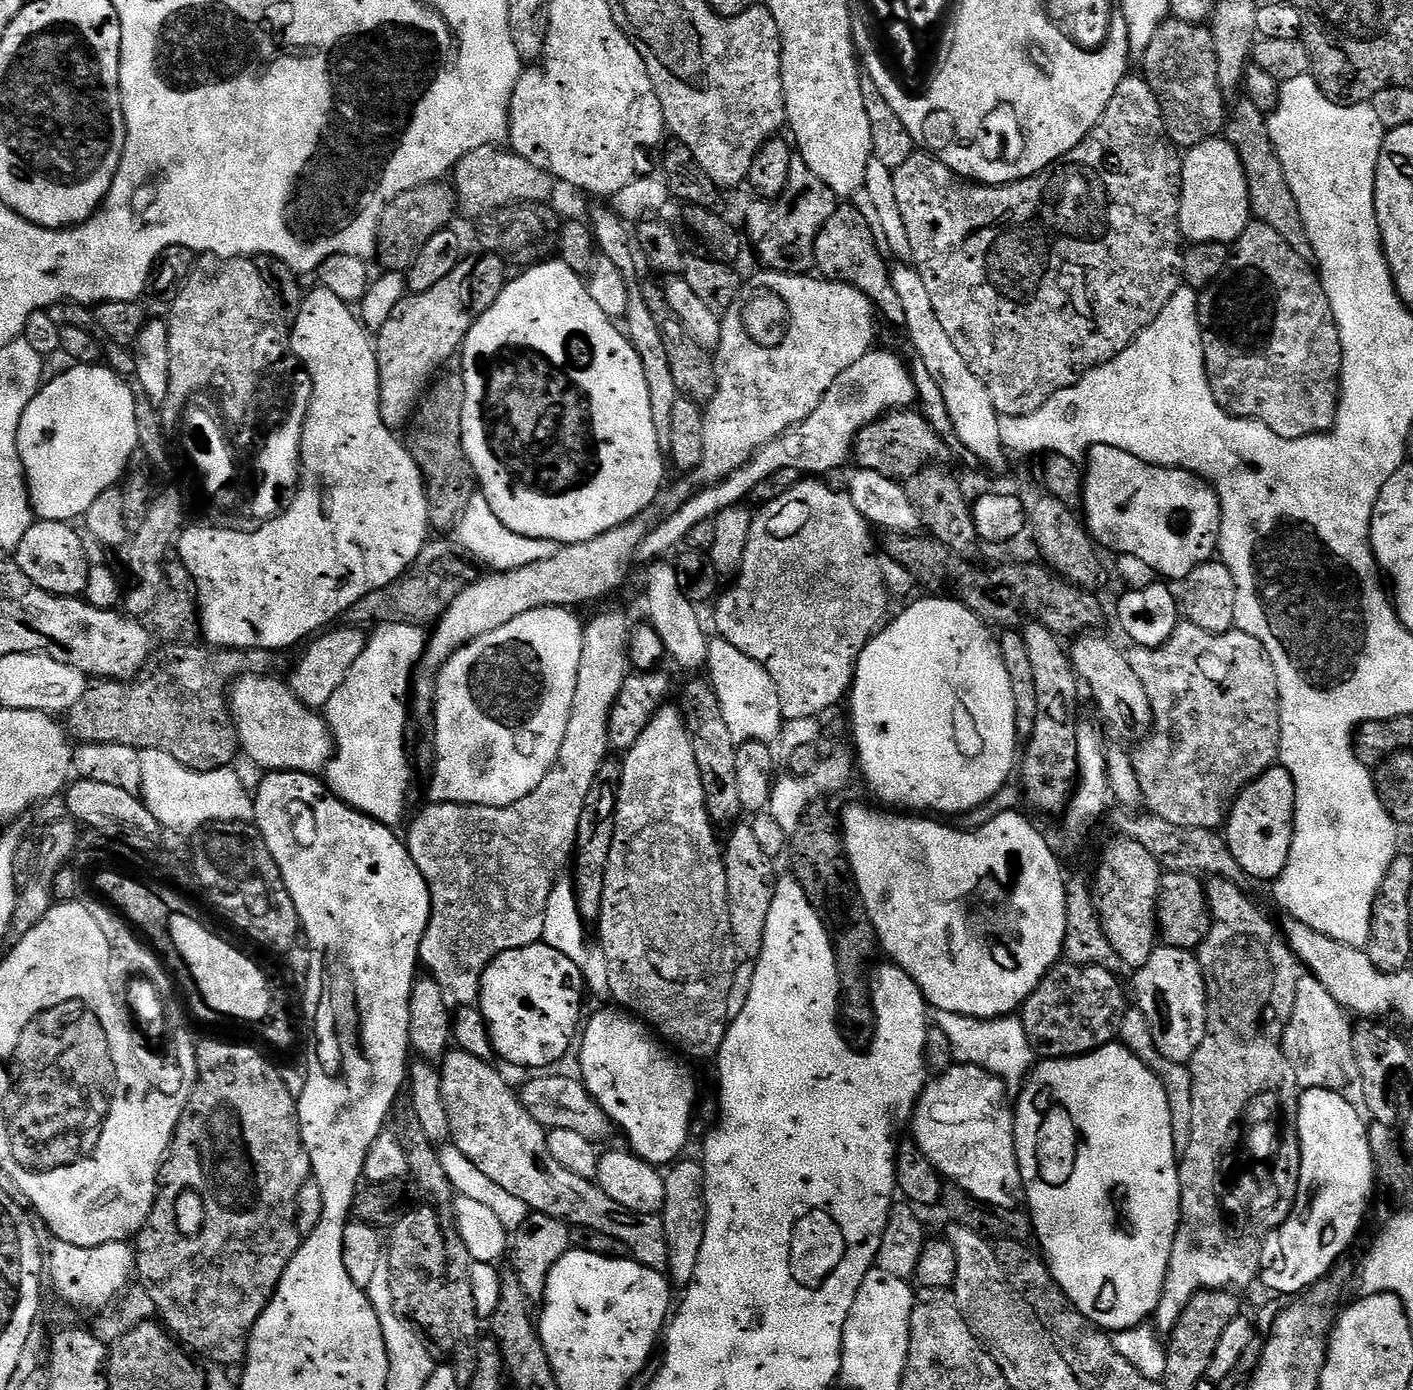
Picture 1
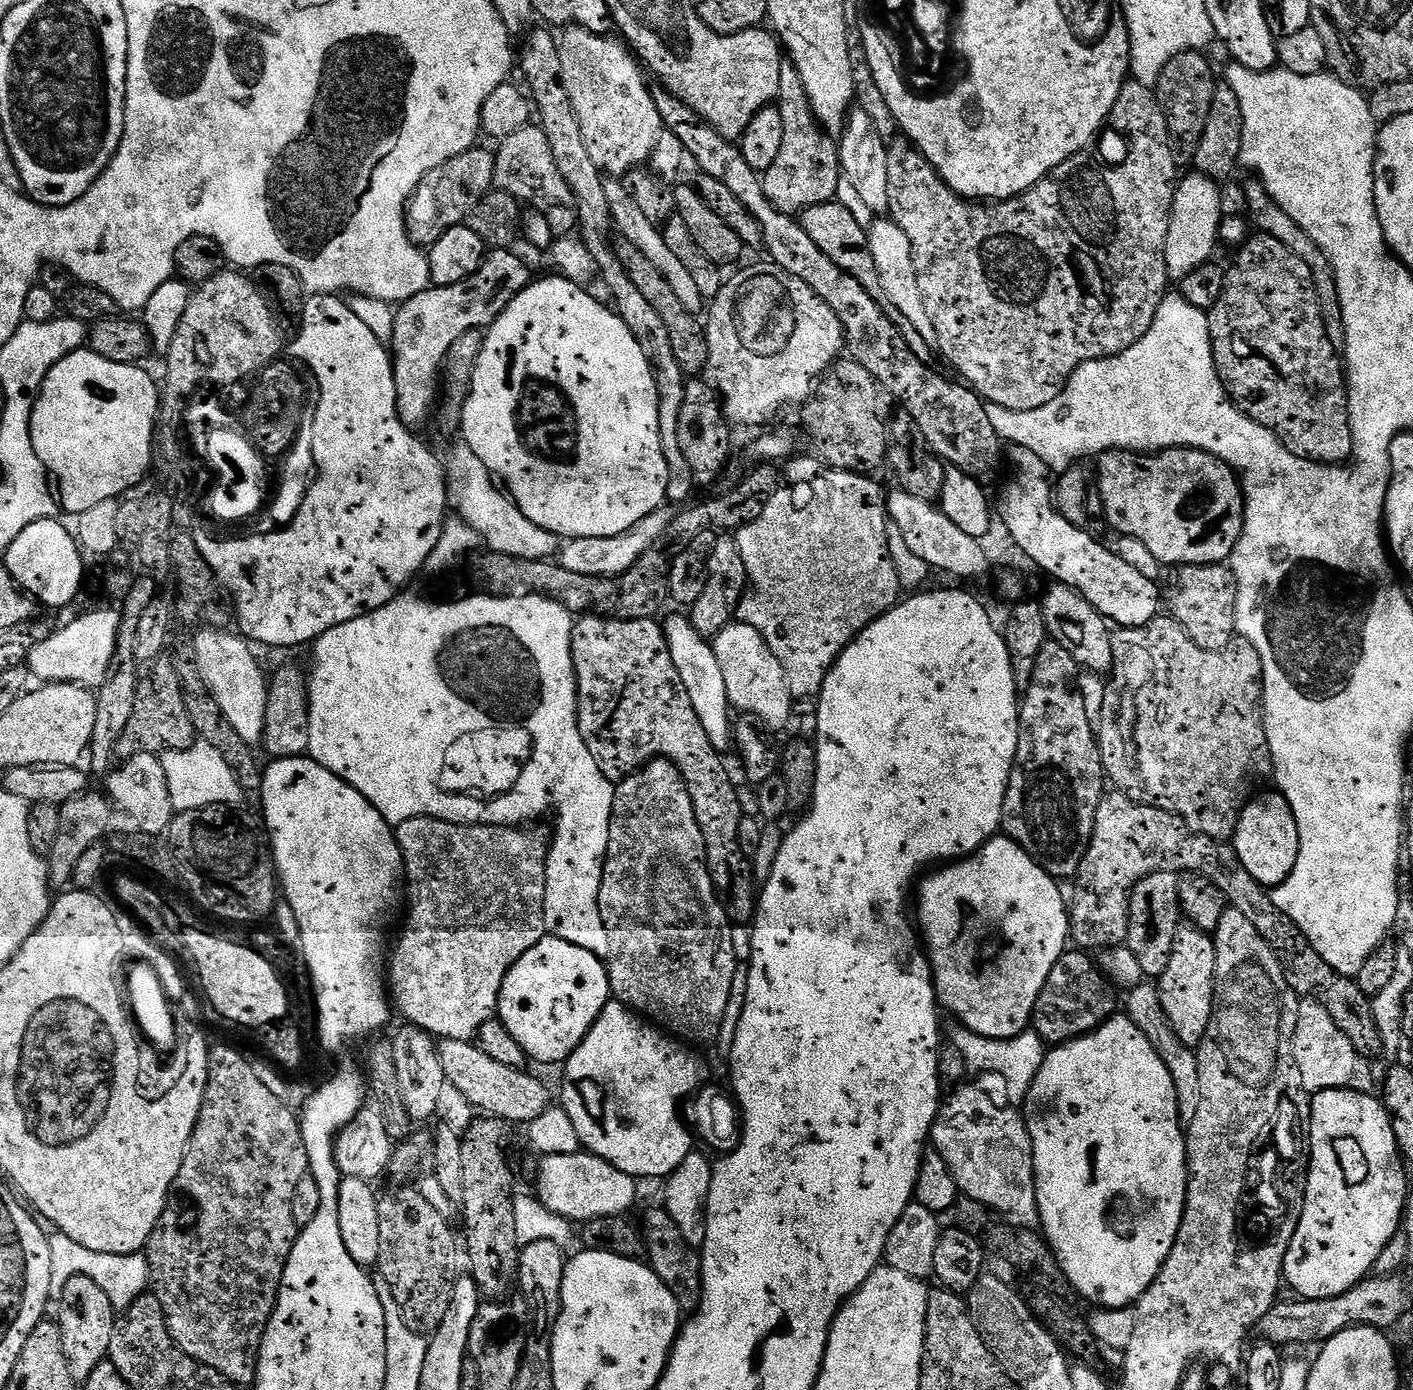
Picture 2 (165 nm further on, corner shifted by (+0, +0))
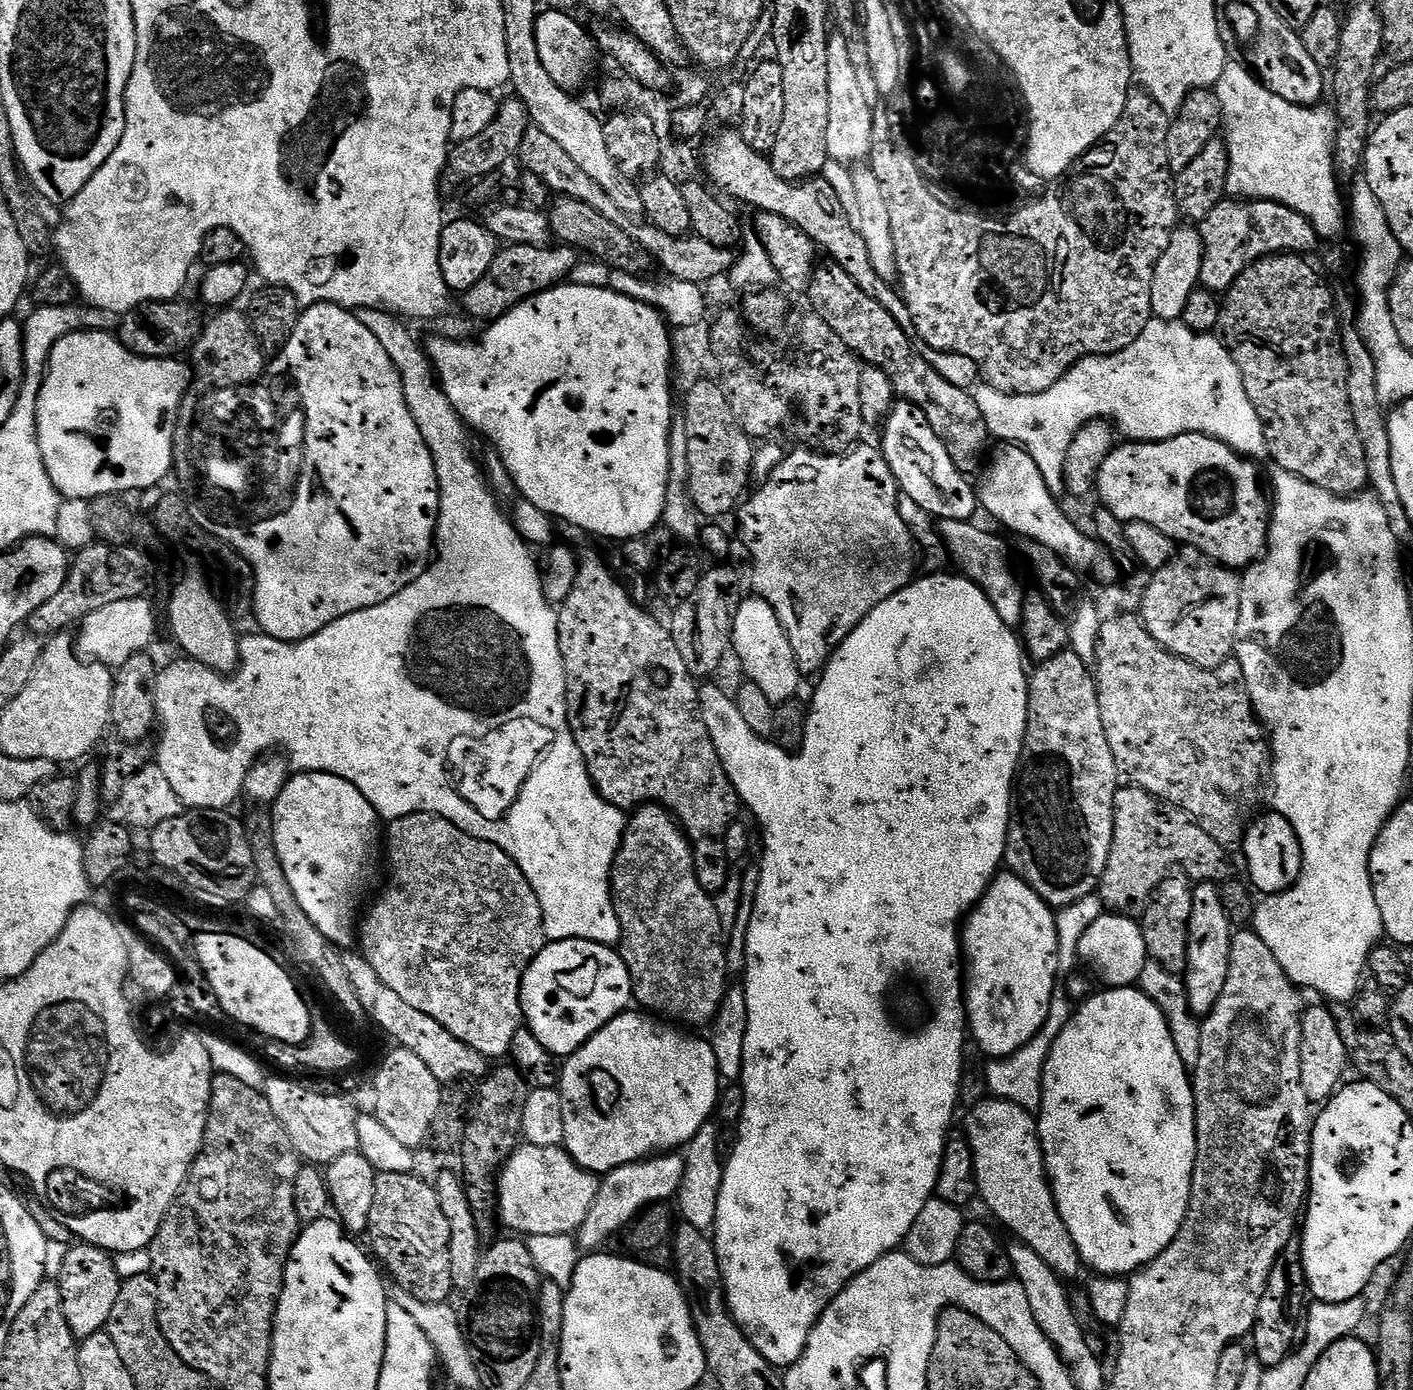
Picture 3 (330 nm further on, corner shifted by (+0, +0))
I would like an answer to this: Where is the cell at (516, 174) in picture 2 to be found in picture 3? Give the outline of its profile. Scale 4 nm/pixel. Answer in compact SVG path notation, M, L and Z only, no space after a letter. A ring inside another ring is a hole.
M535 126L528 127L522 138L518 160L524 163L522 166L524 172L538 174L538 178L542 178L542 182L546 182L546 186L556 196L578 198L582 202L586 202L586 206L598 210L598 214L610 218L610 222L614 222L614 226L622 226L622 230L626 230L630 234L630 238L634 238L638 242L638 246L645 248L657 265L661 264L665 268L664 272L669 277L703 286L710 282L710 278L730 272L734 261L733 249L710 246L710 242L706 242L695 234L671 237L670 234L664 234L662 230L656 229L649 222L636 223L633 217L622 214L622 210L618 210L618 206L614 206L614 202L608 197L606 190L602 190L602 186L598 186L598 182L592 181L571 160L570 154L566 154L566 150L562 150L562 146L558 146L558 142L554 142L554 138L550 138L550 134L546 134L546 130Z

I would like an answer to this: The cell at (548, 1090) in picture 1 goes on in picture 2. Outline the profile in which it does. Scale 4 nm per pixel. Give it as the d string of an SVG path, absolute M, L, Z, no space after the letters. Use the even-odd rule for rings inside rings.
M440 1040L438 1044L440 1050L440 1061L442 1062L442 1070L444 1071L445 1081L449 1085L452 1084L460 1091L460 1096L464 1100L469 1100L474 1107L477 1108L477 1113L485 1116L495 1116L497 1120L507 1120L509 1124L513 1126L527 1126L527 1124L534 1118L538 1118L538 1114L542 1114L550 1106L550 1100L548 1100L548 1088L539 1080L536 1076L531 1076L531 1071L525 1070L519 1072L518 1070L510 1070L510 1066L502 1066L499 1062L494 1062L494 1058L490 1058L487 1054L482 1054L482 1050L477 1044L471 1040Z

